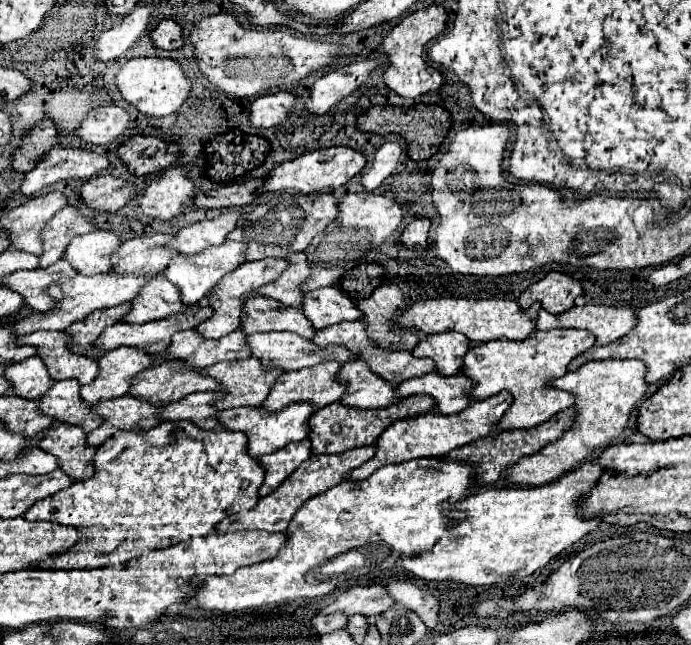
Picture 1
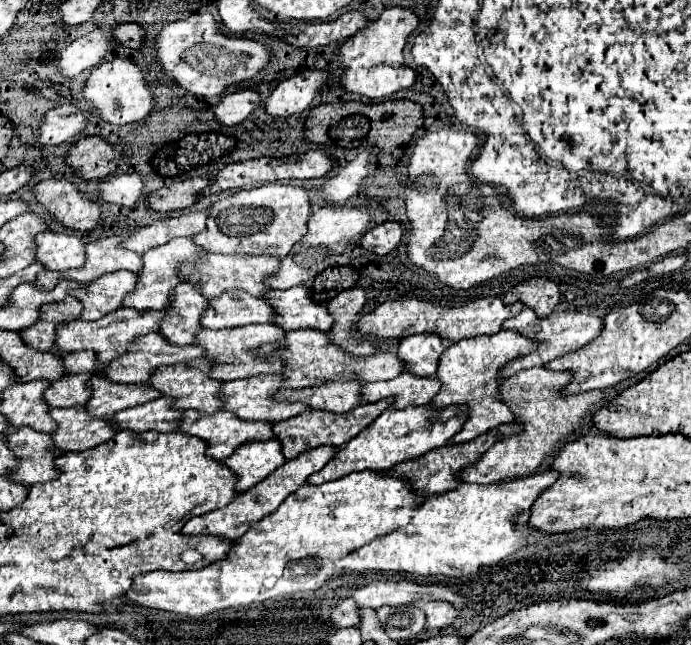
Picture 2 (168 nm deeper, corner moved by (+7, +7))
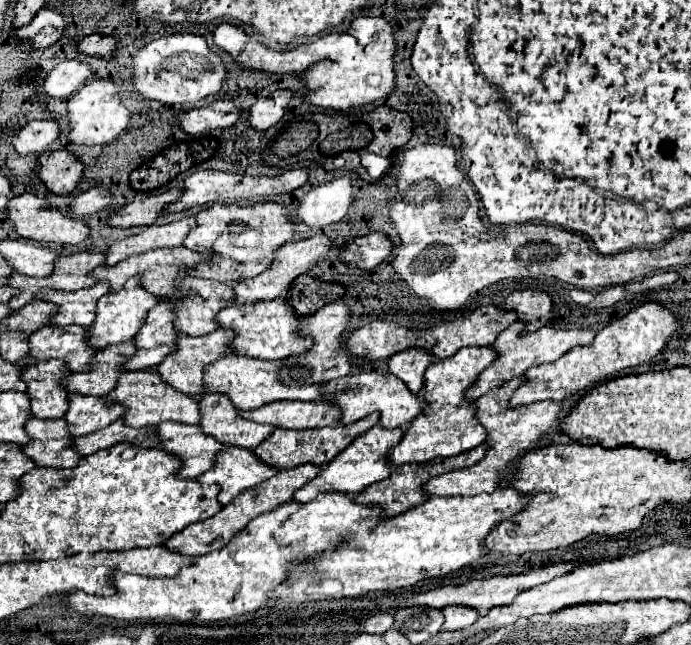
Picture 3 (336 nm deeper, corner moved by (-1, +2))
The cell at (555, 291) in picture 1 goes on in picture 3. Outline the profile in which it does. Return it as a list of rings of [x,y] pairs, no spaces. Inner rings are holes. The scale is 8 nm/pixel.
[[[538,290],[512,292],[500,308],[514,310],[518,314],[518,322],[524,322],[524,316],[526,316],[528,332],[534,332],[546,326],[548,320],[552,318],[552,300],[546,292],[538,292]]]

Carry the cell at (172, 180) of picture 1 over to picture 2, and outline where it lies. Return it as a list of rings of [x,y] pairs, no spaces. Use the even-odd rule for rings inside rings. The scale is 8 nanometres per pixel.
[[[124,173],[124,175],[110,175],[100,185],[100,199],[134,207],[136,201],[144,197],[144,179],[140,173]]]

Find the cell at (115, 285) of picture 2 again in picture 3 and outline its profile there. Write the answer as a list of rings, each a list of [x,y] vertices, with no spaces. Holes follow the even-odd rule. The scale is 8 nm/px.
[[[98,282],[90,288],[84,290],[74,290],[74,292],[64,292],[64,290],[52,290],[52,288],[42,288],[34,294],[36,300],[52,302],[58,306],[56,314],[50,318],[52,326],[84,326],[88,328],[90,322],[94,322],[96,314],[96,302],[100,296],[108,294],[106,282]]]

